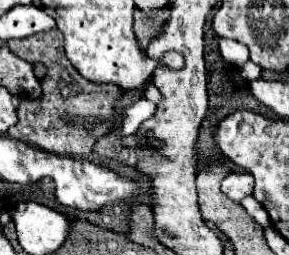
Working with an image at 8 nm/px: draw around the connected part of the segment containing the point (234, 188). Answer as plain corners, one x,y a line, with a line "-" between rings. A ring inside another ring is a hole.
230,173
222,179
222,193
234,201
252,195
252,187
254,187
254,179
250,173

